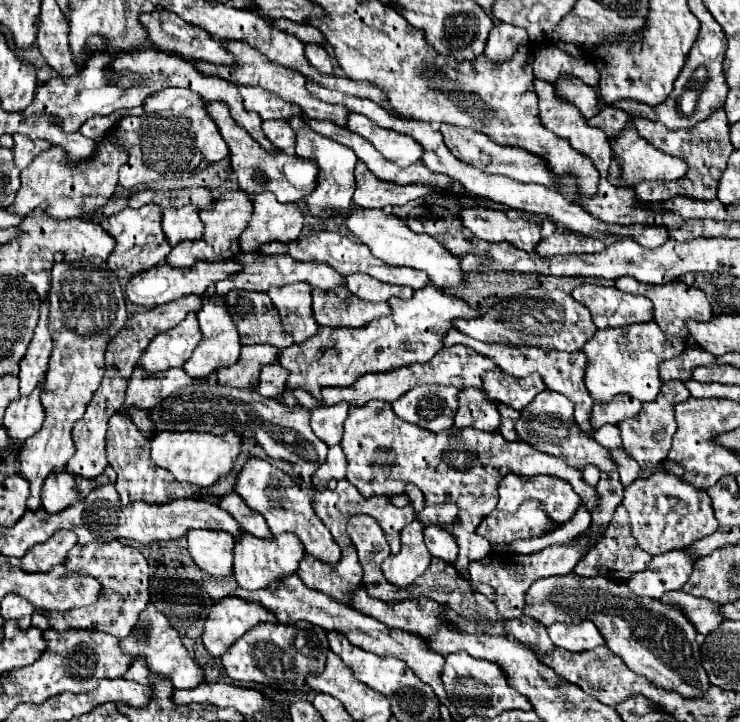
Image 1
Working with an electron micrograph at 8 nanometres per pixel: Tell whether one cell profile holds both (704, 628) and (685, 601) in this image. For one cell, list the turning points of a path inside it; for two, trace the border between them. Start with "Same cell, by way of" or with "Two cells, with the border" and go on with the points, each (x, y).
Same cell, by way of (702, 619)

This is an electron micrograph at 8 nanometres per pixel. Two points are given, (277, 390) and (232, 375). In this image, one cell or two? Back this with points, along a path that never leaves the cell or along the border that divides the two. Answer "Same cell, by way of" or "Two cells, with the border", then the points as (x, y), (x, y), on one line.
Two cells, with the border (255, 389), (256, 383), (259, 383), (261, 370), (265, 366), (275, 365), (276, 363), (278, 363)

